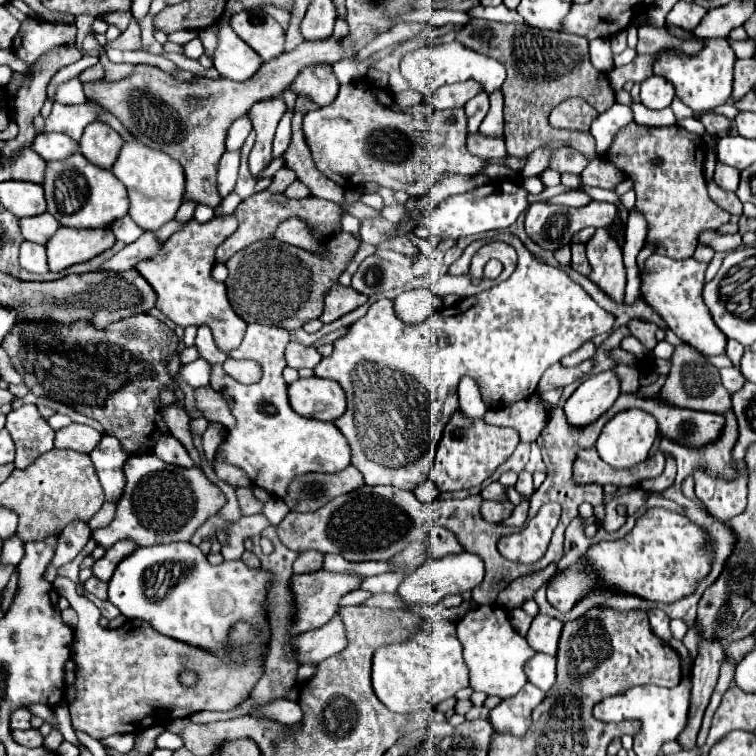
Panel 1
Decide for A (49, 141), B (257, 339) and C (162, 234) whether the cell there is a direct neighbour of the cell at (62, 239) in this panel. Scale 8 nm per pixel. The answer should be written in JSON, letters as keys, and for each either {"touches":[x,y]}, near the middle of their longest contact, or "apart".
{"A":"apart","B":"apart","C":"apart"}

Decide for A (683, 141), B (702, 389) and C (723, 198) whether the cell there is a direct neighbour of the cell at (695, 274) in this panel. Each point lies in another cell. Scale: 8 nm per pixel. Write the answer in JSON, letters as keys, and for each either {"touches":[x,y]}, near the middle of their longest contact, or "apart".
{"A":{"touches":[671,257]},"B":{"touches":[695,348]},"C":"apart"}

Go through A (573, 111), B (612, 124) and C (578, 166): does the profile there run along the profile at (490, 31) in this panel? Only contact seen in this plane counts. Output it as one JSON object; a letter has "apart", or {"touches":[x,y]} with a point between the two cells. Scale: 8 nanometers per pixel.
{"A":{"touches":[570,128]},"B":{"touches":[595,142]},"C":{"touches":[580,152]}}

